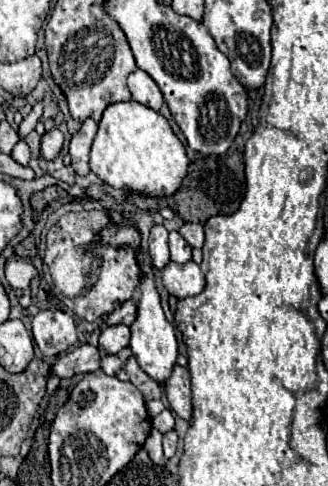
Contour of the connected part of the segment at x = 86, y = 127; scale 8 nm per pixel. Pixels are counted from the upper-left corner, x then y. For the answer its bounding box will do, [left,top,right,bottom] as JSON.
[70,121,98,175]

